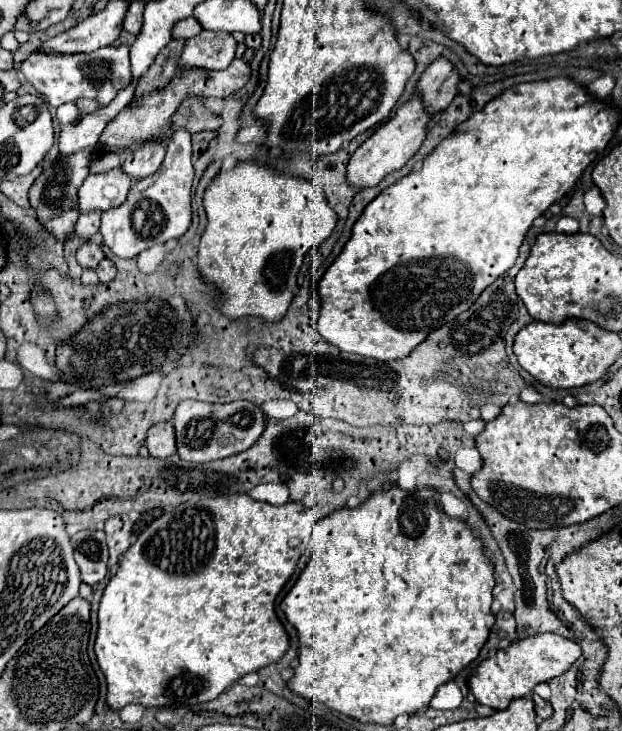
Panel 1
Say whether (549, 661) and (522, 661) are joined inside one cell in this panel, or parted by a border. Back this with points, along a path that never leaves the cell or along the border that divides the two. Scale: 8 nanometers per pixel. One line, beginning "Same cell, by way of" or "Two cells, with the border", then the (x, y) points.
Same cell, by way of (534, 662)

